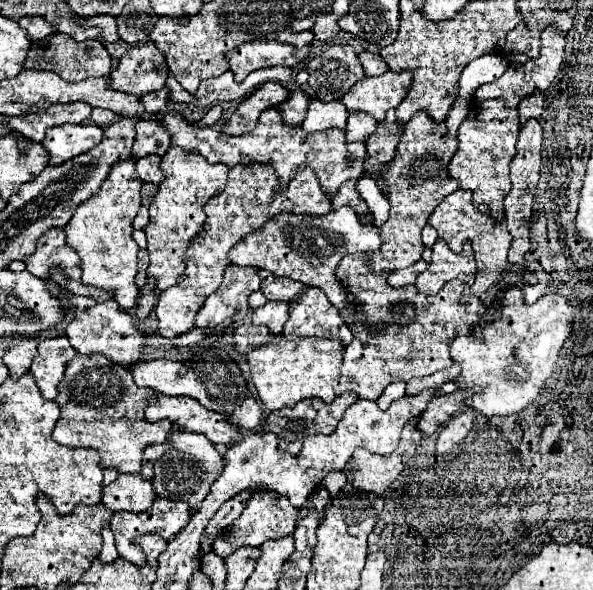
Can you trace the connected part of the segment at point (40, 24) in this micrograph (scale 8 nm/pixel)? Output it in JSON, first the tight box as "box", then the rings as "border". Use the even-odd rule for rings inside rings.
{"box":[19,17,53,41],"border":[[[23,17],[23,19],[19,19],[19,25],[27,29],[31,41],[39,41],[53,33],[51,25],[43,17]]]}

